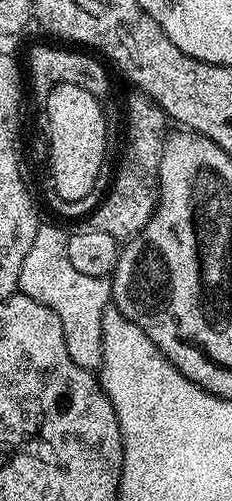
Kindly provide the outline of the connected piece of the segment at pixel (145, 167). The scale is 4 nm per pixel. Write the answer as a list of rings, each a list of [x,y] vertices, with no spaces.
[[[133,89],[130,94],[125,101],[125,154],[121,157],[121,166],[113,177],[109,194],[98,203],[97,210],[87,221],[88,228],[104,231],[121,243],[136,235],[149,222],[157,208],[157,168],[167,136],[167,118],[161,105],[141,89]]]

